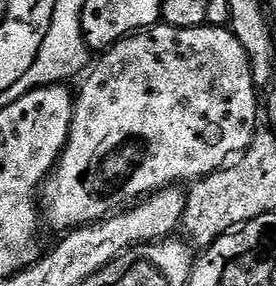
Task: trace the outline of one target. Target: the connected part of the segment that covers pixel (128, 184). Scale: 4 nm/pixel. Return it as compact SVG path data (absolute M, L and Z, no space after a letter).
M161 22L152 28L134 32L126 36L124 40L117 41L117 43L114 44L112 48L108 49L102 56L105 57L103 57L98 64L96 61L96 63L88 69L87 75L84 77L84 80L86 79L85 85L82 86L81 93L79 91L76 93L73 106L73 121L69 127L69 140L65 143L63 151L61 151L61 158L58 160L56 168L53 169L49 179L46 180L43 185L43 196L45 192L45 204L43 200L44 219L47 221L48 227L50 224L51 227L58 228L58 233L61 234L74 228L81 228L85 224L99 224L102 220L107 220L110 216L144 200L146 196L153 195L154 192L162 192L164 188L184 185L184 180L189 180L188 182L196 182L202 180L205 176L212 176L212 174L217 173L219 169L226 167L226 165L228 165L238 154L246 152L251 146L253 137L256 136L259 131L259 125L257 125L257 95L259 95L259 89L253 82L253 71L249 65L249 55L245 53L243 46L239 46L239 38L235 38L235 34L228 27L202 26L199 28L172 28L170 24Z

